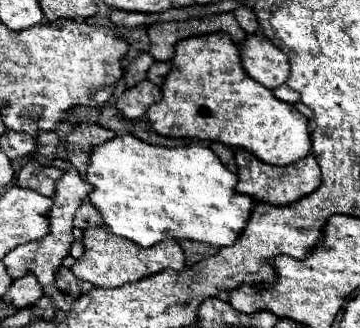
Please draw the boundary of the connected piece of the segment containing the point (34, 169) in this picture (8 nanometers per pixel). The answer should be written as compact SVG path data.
M29 161L17 179L17 185L23 189L33 189L45 197L53 197L55 193L55 183L63 177L63 171L57 167L47 167L41 163Z

